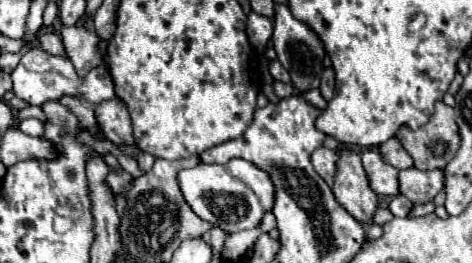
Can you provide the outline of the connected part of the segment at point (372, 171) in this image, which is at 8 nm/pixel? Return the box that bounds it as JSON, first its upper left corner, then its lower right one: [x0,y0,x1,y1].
[361,150,399,196]

